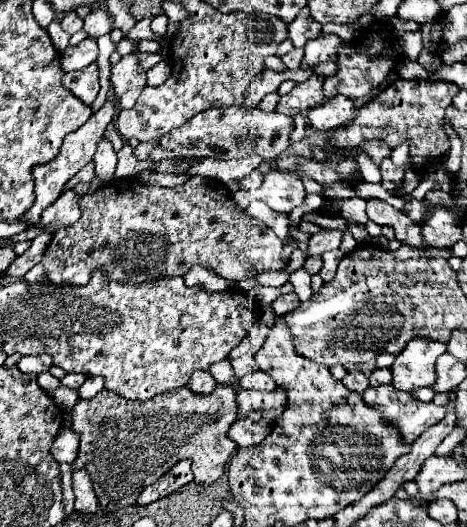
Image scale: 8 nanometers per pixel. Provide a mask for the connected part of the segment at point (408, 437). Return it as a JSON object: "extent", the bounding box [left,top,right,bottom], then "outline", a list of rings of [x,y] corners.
{"extent":[362,384,446,444],"outline":[[[392,384],[368,388],[362,398],[366,404],[384,414],[392,426],[396,426],[406,444],[412,444],[412,440],[416,440],[446,414],[444,408],[438,408],[432,402],[416,400],[410,392],[400,392],[392,388]]]}

